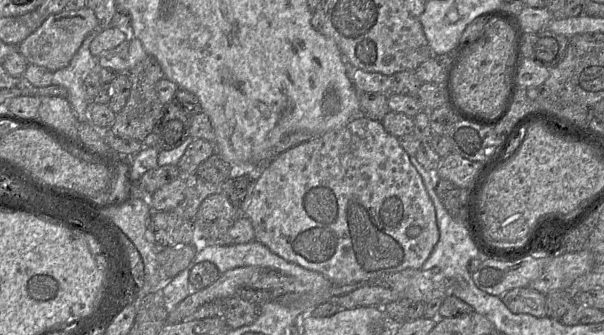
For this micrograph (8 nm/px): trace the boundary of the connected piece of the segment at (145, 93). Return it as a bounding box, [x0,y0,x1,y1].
[110,55,164,142]

